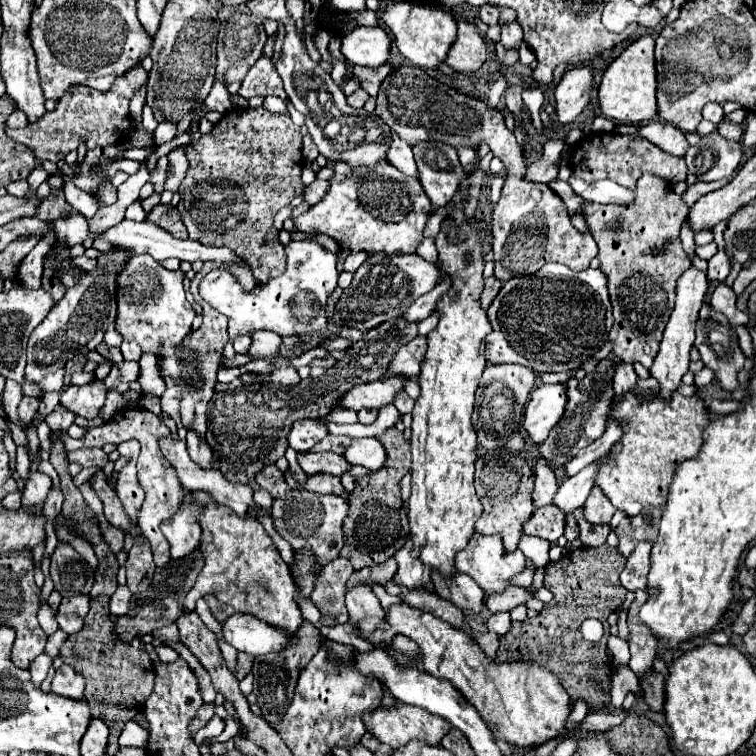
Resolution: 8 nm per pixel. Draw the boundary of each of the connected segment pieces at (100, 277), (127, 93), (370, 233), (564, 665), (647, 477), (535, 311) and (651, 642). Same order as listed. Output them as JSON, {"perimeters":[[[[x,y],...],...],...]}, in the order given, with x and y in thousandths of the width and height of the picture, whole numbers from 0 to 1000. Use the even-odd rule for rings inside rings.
{"perimeters":[[[[151,332],[135,335],[130,340],[130,353],[103,374],[87,385],[87,390],[66,409],[61,422],[42,438],[37,451],[37,483],[34,483],[34,504],[53,507],[63,493],[82,488],[93,475],[103,467],[116,470],[124,464],[135,448],[140,435],[153,422],[153,364],[164,353],[167,343],[172,340],[169,332]]],[[[188,86],[169,91],[167,97],[161,97],[159,102],[153,102],[153,107],[148,110],[143,123],[135,120],[124,120],[119,115],[93,115],[74,136],[71,147],[58,149],[50,160],[37,163],[34,171],[11,171],[11,179],[24,187],[37,192],[45,205],[48,205],[48,216],[53,218],[58,210],[66,213],[79,213],[85,210],[95,197],[101,197],[108,189],[114,189],[116,197],[124,194],[146,194],[146,192],[156,192],[159,187],[164,187],[177,163],[172,157],[172,131],[177,128],[177,123],[193,112],[196,107],[196,97]]],[[[513,213],[500,216],[495,226],[468,226],[458,216],[439,216],[439,221],[444,229],[437,237],[431,261],[421,271],[413,271],[407,282],[389,290],[392,303],[429,308],[463,335],[550,335],[571,279],[571,269],[558,253],[556,239],[532,231]]],[[[802,718],[794,724],[765,724],[762,729],[749,731],[741,742],[725,745],[722,747],[722,763],[720,763],[720,776],[728,782],[735,782],[735,792],[730,792],[706,819],[696,821],[677,821],[675,835],[661,843],[661,856],[656,861],[656,874],[696,874],[696,877],[712,877],[733,893],[743,893],[743,903],[749,906],[749,914],[754,919],[754,930],[759,933],[765,925],[772,925],[780,938],[794,938],[807,930],[807,909],[810,909],[810,874],[802,861],[802,845],[804,845],[804,824],[802,816],[804,811],[815,808],[828,790],[828,779],[823,776],[817,761],[823,758],[828,747],[828,739],[817,731],[815,724],[804,724]],[[775,816],[794,819],[799,824],[799,843],[791,851],[780,851],[770,843],[767,827]],[[751,893],[759,893],[757,901],[749,901]]],[[[865,499],[844,501],[833,522],[823,528],[815,525],[812,554],[825,560],[825,578],[810,591],[812,610],[796,618],[788,642],[796,644],[810,668],[831,684],[844,681],[849,671],[878,671],[894,615],[921,604],[931,589],[929,573],[939,560],[937,549],[934,533],[923,522],[902,525],[892,520],[892,528],[881,533],[873,525]]],[[[722,348],[714,358],[669,372],[661,388],[646,406],[646,425],[651,440],[643,446],[643,478],[685,480],[706,493],[720,491],[762,491],[804,451],[810,433],[810,401],[804,390],[804,366],[796,356],[772,356],[767,361],[741,348]]],[[[844,782],[831,811],[831,832],[833,832],[831,851],[833,851],[833,864],[836,864],[833,885],[844,893],[844,898],[852,898],[865,890],[862,880],[865,880],[868,853],[870,853],[868,843],[844,819],[844,808],[854,792],[857,792],[857,782]]]]}

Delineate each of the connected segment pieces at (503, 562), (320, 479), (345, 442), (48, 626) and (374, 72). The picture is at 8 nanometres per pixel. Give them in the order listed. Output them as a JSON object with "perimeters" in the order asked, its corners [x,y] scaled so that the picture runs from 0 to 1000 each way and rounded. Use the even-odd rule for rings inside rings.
{"perimeters":[[[[630,705],[616,721],[616,726],[603,734],[603,750],[606,750],[606,758],[622,761],[646,787],[651,787],[651,784],[664,784],[669,776],[677,774],[677,763],[693,755],[696,737],[690,734],[690,729],[672,731],[664,721],[664,713],[659,713],[659,708],[640,710]]],[[[384,623],[376,631],[378,631],[378,636],[384,636],[386,647],[407,647],[407,649],[415,649],[421,655],[439,652],[439,655],[450,655],[450,657],[463,657],[463,652],[452,642],[450,631],[442,631],[442,628],[429,628],[429,626],[426,628],[410,628],[407,636],[405,636],[405,642],[392,639],[392,634],[386,631]]],[[[431,575],[431,581],[426,581],[426,586],[421,586],[415,594],[410,597],[447,597],[447,602],[452,602],[466,586],[466,578],[460,575]]],[[[61,795],[53,798],[53,806],[50,806],[50,824],[53,824],[53,829],[61,835],[61,840],[69,840],[71,835],[77,835],[74,811],[69,808],[69,803],[66,803]]],[[[508,83],[505,89],[497,91],[487,91],[487,89],[468,89],[466,91],[466,102],[474,102],[479,107],[479,118],[484,118],[492,128],[500,126],[500,118],[505,112],[505,107],[521,94],[521,89],[516,83]]]]}

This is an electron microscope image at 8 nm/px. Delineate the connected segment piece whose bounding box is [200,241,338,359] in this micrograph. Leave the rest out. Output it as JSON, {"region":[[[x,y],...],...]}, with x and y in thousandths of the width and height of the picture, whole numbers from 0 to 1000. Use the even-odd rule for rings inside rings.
{"region":[[[384,319],[378,324],[381,351],[376,364],[357,369],[352,377],[339,377],[331,388],[320,385],[317,374],[299,356],[278,358],[265,374],[267,396],[302,419],[302,454],[296,456],[296,472],[310,475],[312,464],[307,459],[310,448],[317,443],[333,443],[339,438],[354,435],[373,446],[397,440],[423,440],[434,435],[431,398],[444,382],[444,337],[426,329],[415,319]]]}

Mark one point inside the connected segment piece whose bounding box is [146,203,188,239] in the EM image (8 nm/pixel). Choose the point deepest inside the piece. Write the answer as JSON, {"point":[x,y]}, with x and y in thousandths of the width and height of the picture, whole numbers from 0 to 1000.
{"point":[218,286]}

